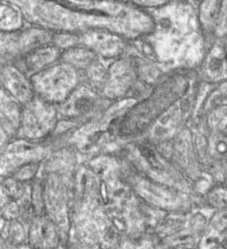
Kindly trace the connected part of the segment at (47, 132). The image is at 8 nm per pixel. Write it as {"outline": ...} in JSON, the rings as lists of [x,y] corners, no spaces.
{"outline":[[[35,94],[22,106],[20,135],[29,140],[41,140],[51,135],[60,118],[58,107]]]}

